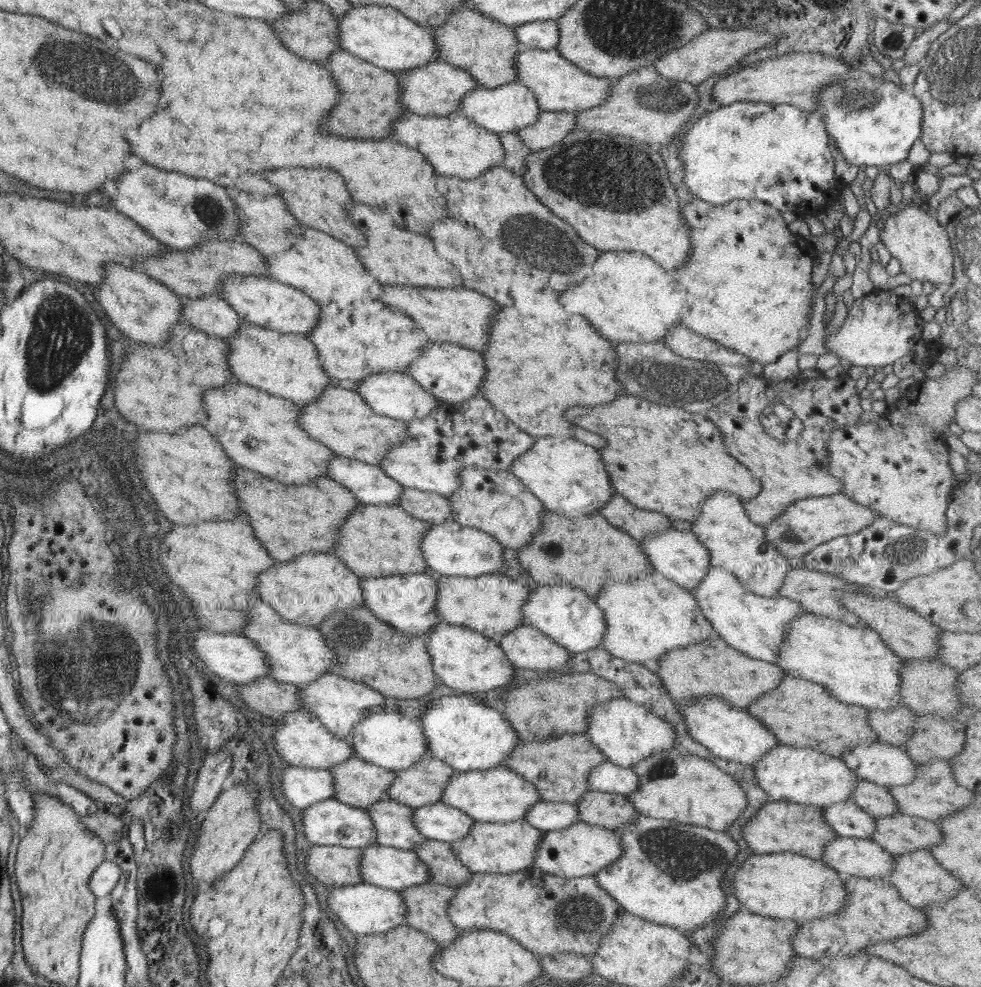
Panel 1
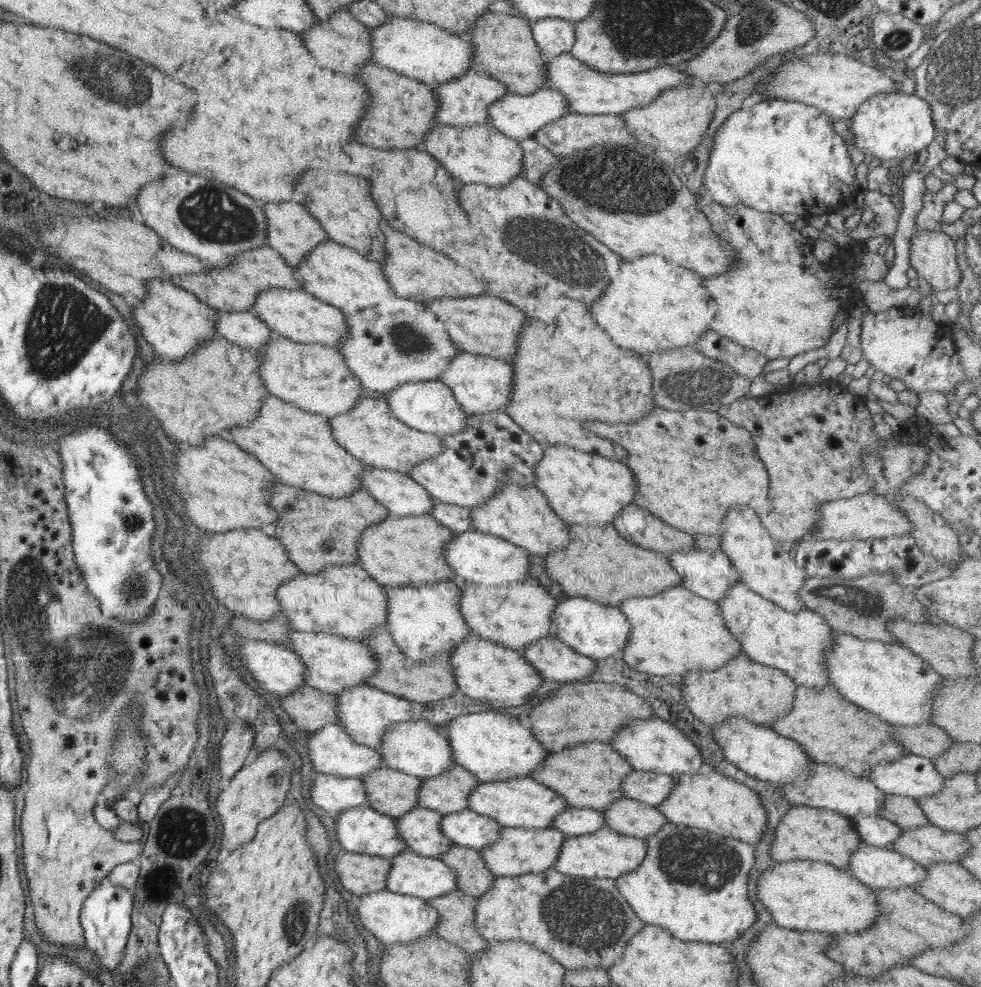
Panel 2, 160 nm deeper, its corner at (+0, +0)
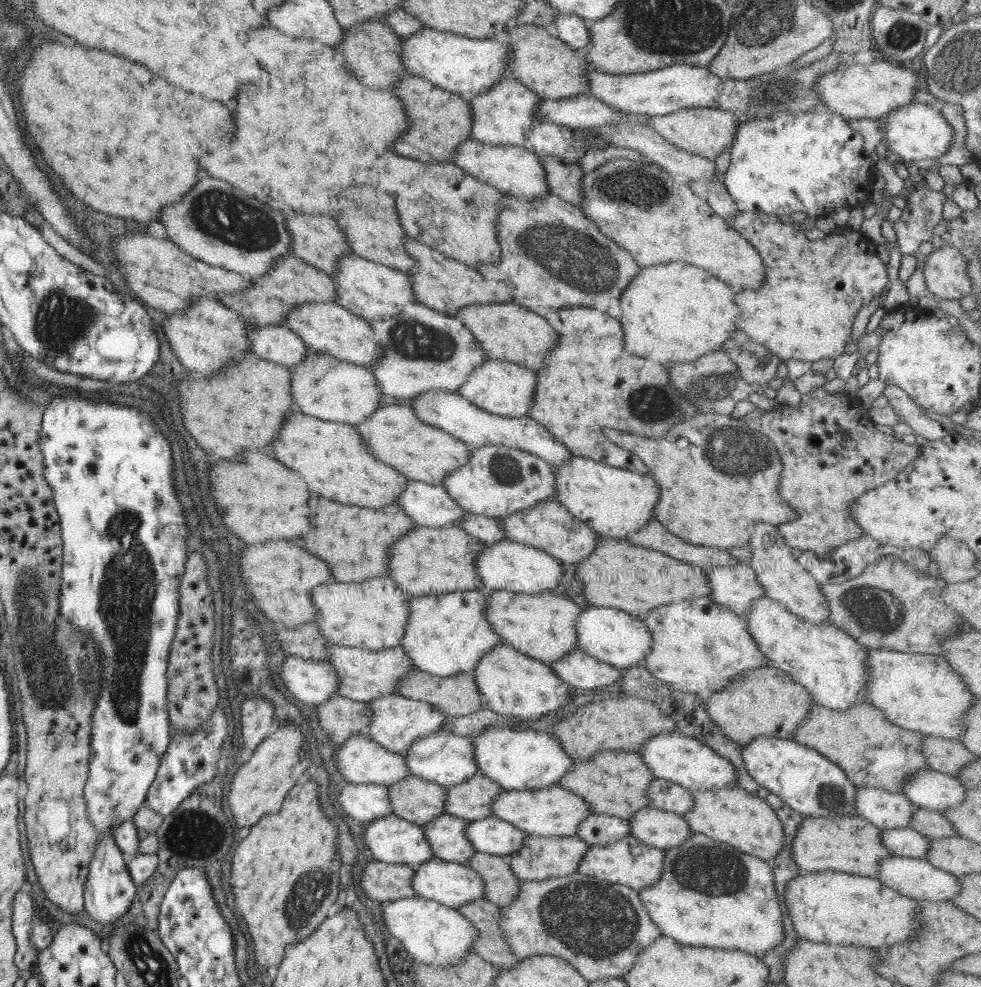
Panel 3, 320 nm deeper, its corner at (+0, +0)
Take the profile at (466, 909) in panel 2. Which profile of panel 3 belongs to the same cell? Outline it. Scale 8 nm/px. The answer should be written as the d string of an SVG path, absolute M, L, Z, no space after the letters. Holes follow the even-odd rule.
M479 898L456 909L479 930L479 936L471 946L472 952L498 968L513 968L521 961L512 952L501 931L498 920L501 907Z

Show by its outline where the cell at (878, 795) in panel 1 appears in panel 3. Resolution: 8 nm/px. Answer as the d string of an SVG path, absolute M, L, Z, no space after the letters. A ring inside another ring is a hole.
M917 805L912 815L910 827L927 839L949 838L958 835L944 813Z

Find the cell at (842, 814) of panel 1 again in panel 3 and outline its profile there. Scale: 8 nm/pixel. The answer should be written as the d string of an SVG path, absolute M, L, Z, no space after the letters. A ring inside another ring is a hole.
M912 827L887 828L881 830L882 846L886 846L894 856L924 859L930 849L931 839L927 839Z

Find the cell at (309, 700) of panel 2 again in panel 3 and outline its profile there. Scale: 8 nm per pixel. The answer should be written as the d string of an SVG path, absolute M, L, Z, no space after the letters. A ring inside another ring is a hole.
M339 694L313 707L318 710L320 726L337 746L351 736L364 734L373 721L366 703Z

